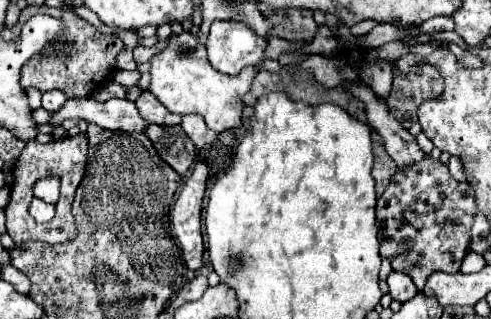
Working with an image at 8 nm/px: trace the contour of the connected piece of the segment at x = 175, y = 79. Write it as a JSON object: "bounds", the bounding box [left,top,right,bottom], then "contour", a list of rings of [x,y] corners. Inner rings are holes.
{"bounds":[149,32,255,132],"contour":[[[191,32],[171,34],[167,38],[165,52],[155,54],[151,60],[151,84],[149,92],[165,104],[165,108],[173,114],[201,114],[207,122],[207,126],[215,132],[223,132],[229,128],[241,126],[241,108],[243,108],[243,96],[249,92],[251,82],[255,78],[253,66],[243,68],[237,76],[227,76],[217,72],[209,60],[205,46],[199,44],[199,40]]]}

